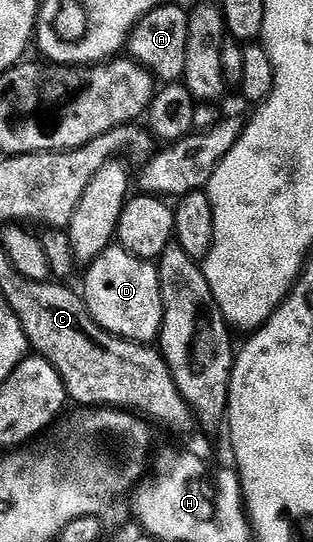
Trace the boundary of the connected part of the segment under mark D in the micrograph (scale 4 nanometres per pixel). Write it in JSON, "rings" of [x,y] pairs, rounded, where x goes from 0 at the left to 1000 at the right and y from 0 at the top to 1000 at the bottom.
{"rings":[[[345,456],[281,483],[265,550],[291,589],[393,627],[489,633],[514,620],[521,552],[502,491],[383,456]]]}

